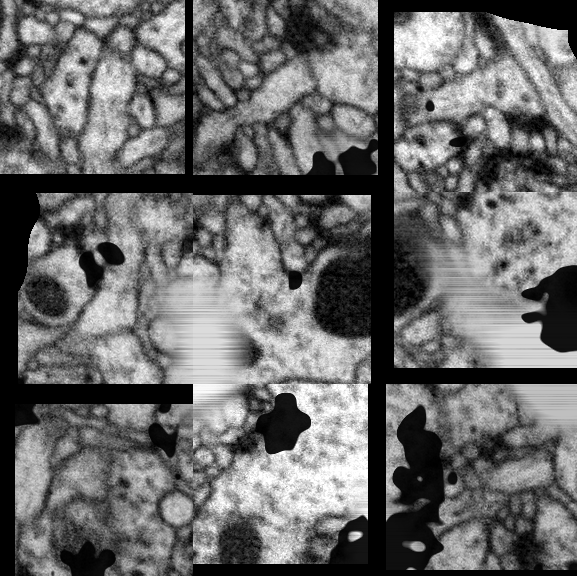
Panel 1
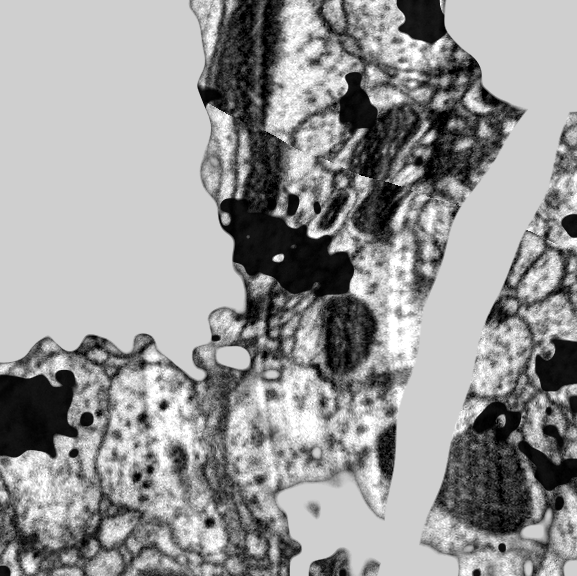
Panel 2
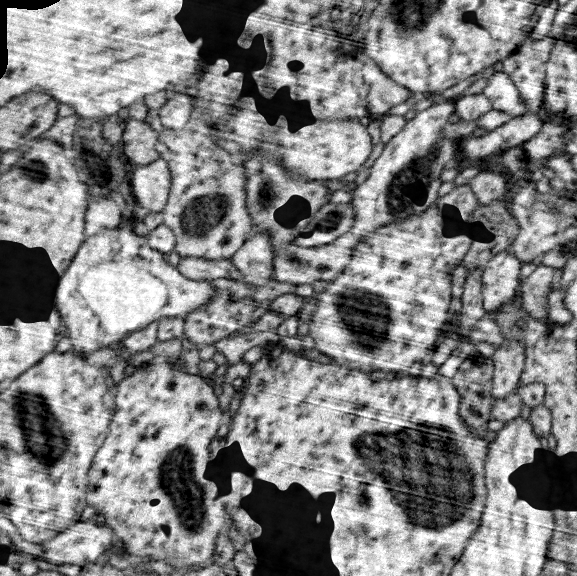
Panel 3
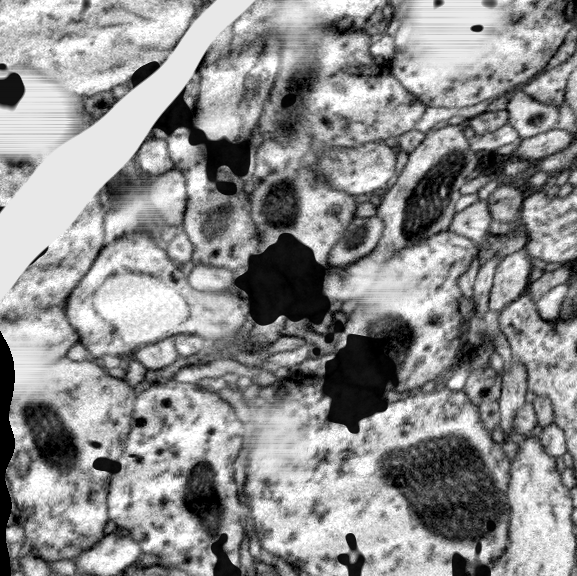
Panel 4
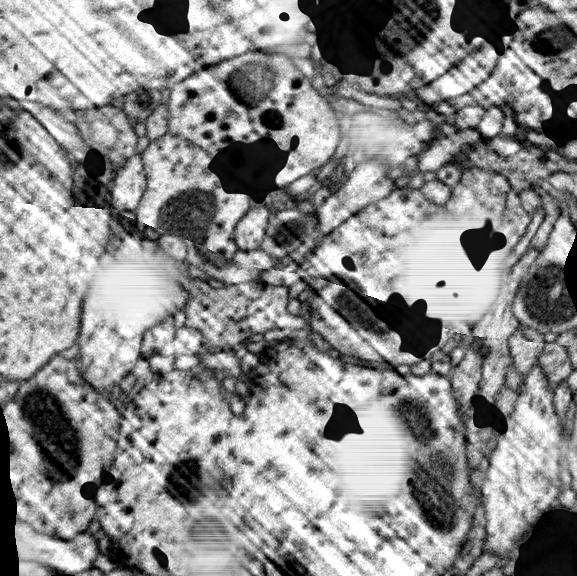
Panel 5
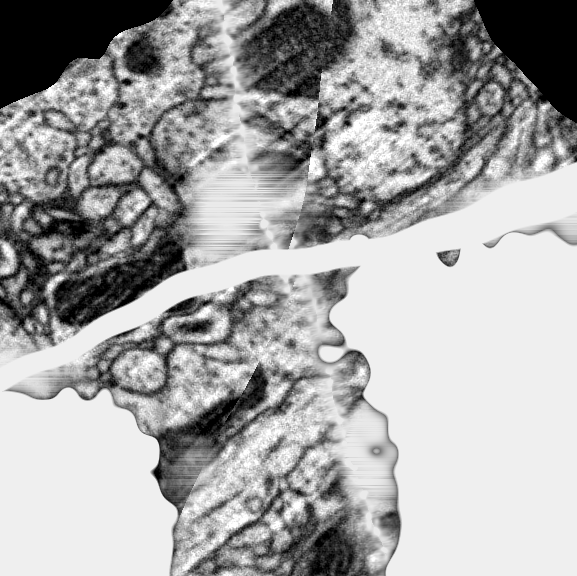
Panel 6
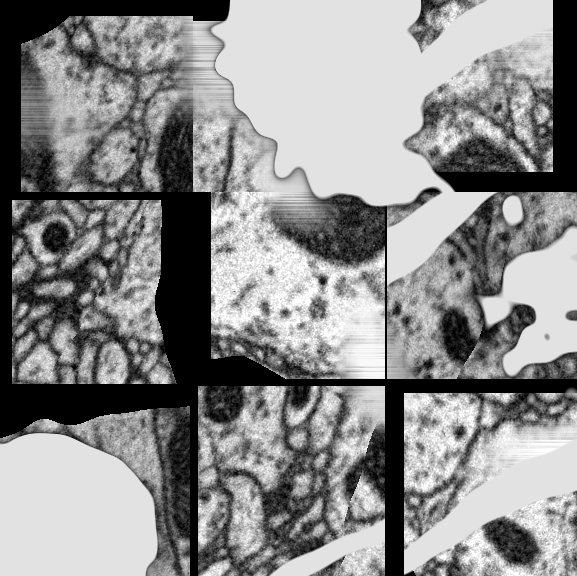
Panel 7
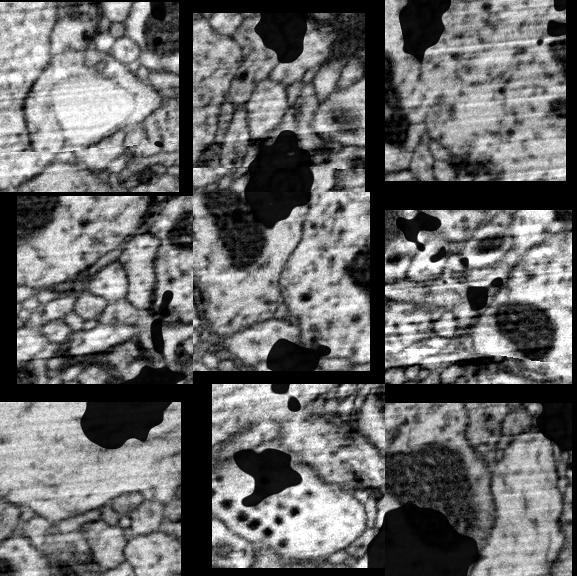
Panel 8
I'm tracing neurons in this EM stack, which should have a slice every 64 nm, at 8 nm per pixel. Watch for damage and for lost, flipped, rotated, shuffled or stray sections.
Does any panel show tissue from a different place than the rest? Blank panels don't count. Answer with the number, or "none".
1

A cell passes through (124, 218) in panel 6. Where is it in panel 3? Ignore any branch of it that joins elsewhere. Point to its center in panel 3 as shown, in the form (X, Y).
(461, 202)

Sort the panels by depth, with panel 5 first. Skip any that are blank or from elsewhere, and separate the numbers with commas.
5, 8, 3, 4, 7, 2, 6

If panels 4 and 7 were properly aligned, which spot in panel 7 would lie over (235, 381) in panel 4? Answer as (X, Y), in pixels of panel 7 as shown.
(233, 575)

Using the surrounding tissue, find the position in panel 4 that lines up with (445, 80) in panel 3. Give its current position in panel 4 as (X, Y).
(466, 99)

